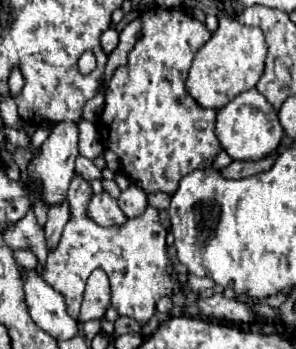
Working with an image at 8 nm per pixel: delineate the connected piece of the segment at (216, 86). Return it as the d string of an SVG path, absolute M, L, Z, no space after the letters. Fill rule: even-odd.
M222 16L218 30L196 52L186 80L186 88L200 106L220 110L238 94L258 84L260 76L264 74L266 54L268 54L268 46L264 40L264 32L260 32L260 28L250 28L240 24L236 18Z

